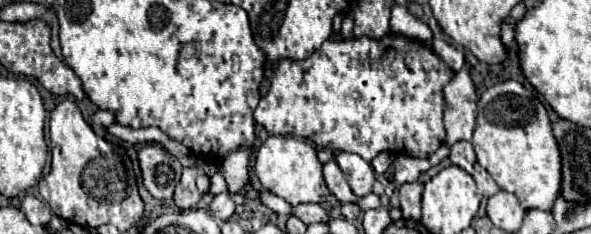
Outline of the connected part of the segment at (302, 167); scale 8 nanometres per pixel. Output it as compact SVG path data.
M270 136L256 154L254 172L262 184L262 188L270 190L272 194L284 198L290 204L306 204L306 202L324 202L330 194L324 176L322 176L322 162L316 156L314 146L308 140L294 138L294 136Z

